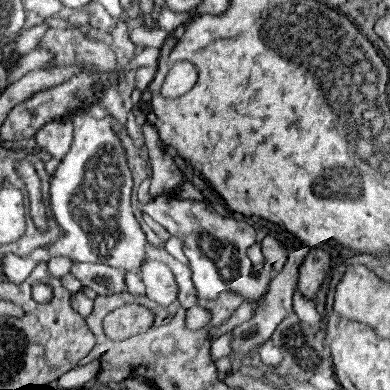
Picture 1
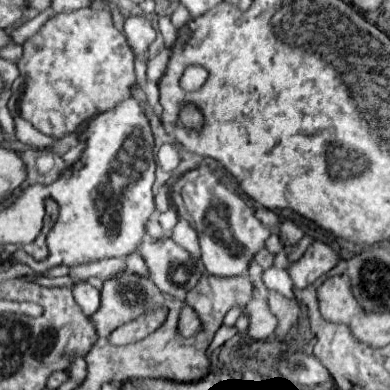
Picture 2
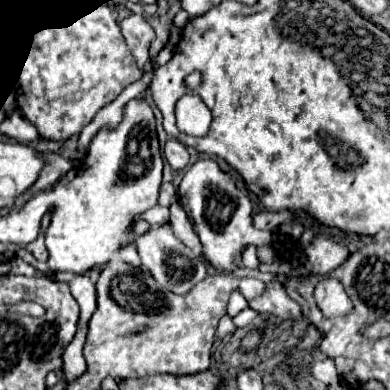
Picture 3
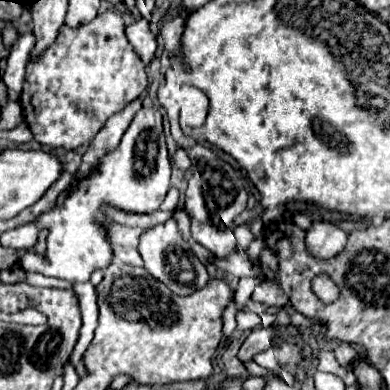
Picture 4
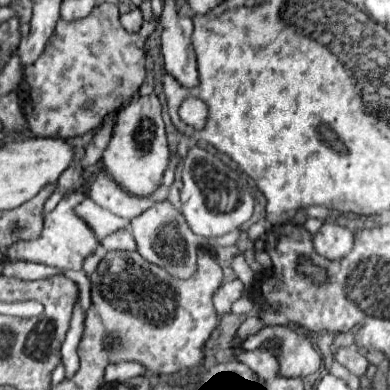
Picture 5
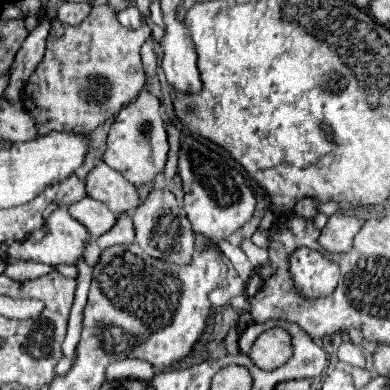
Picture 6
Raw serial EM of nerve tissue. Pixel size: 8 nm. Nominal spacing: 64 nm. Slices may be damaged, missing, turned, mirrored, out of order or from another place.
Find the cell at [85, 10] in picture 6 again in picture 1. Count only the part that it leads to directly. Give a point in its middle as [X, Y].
[39, 1]

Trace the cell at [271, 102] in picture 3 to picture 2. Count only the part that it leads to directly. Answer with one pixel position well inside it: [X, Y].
[277, 107]

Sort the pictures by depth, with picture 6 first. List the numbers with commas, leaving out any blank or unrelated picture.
6, 5, 4, 3, 2, 1

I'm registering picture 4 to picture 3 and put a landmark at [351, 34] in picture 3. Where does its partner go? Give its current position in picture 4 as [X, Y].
[347, 25]

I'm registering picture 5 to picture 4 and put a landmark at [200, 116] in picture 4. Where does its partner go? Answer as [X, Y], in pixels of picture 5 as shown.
[204, 125]

